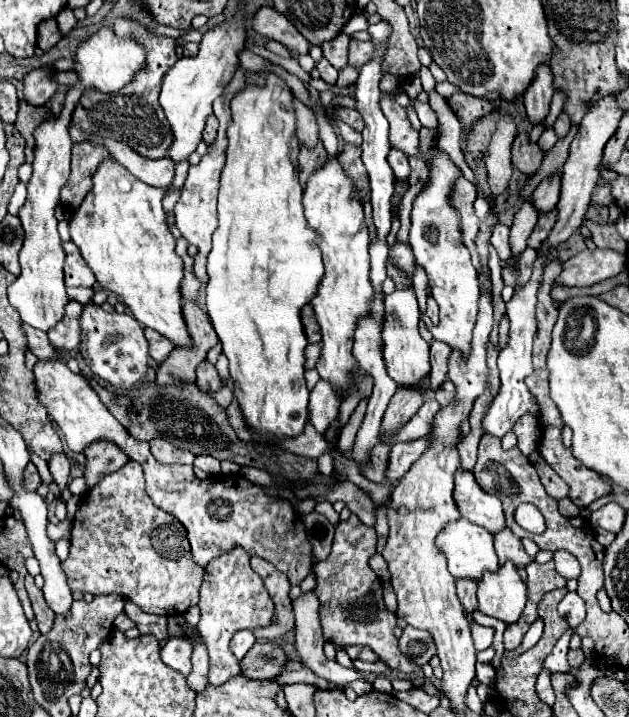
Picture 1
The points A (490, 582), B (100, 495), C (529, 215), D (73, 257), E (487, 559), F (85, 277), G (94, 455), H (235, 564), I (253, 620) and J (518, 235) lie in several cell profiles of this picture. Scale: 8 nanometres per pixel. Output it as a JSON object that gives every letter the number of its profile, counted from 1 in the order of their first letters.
{"A":1,"B":2,"C":3,"D":4,"E":5,"F":4,"G":6,"H":7,"I":7,"J":3}

